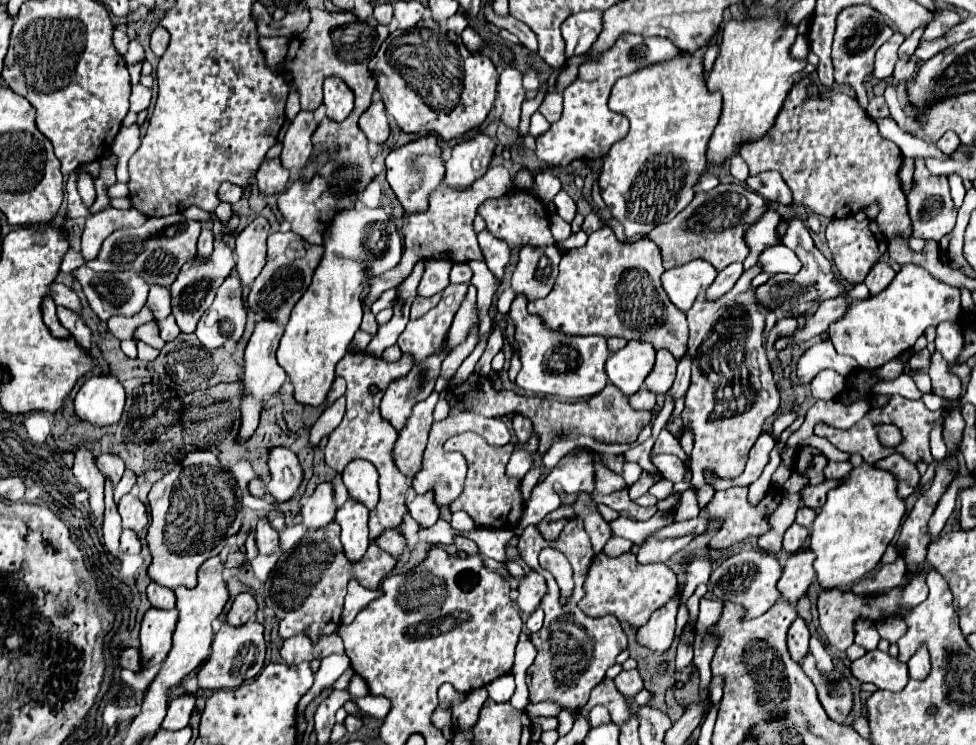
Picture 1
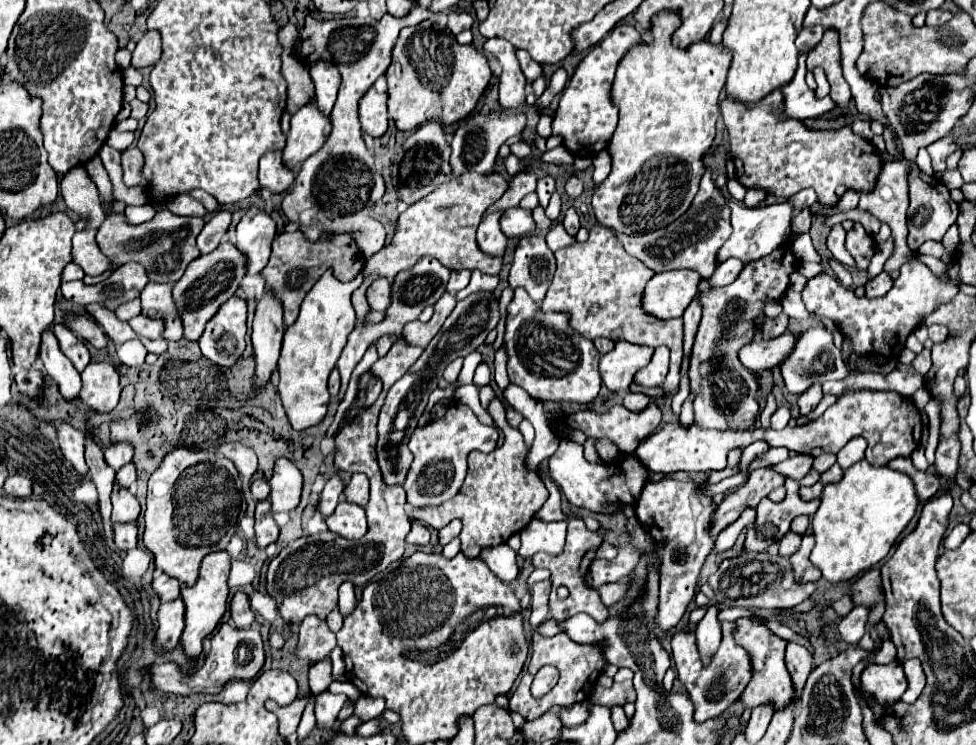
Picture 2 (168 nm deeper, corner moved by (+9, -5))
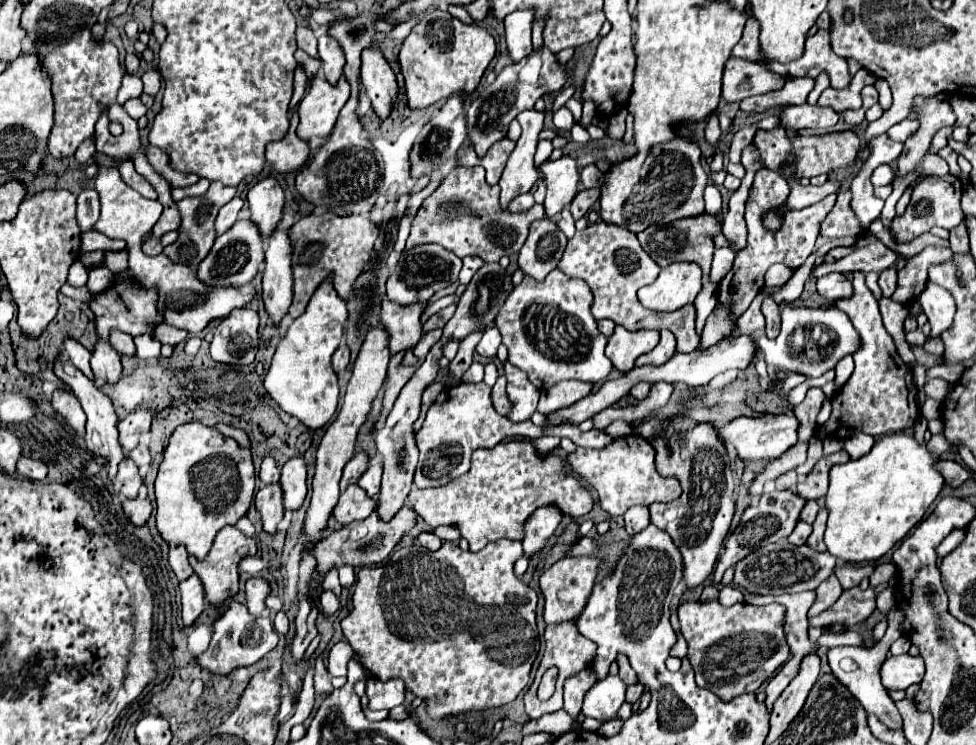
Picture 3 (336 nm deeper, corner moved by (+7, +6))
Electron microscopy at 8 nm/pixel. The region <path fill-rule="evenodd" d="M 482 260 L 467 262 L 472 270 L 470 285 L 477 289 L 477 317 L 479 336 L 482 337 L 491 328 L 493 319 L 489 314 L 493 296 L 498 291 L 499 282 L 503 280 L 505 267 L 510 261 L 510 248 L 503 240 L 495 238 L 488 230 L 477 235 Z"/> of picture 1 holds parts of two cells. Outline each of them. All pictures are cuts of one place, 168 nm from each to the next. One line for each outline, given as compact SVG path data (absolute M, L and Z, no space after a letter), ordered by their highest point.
M483 230L477 235L480 250L482 252L485 265L496 278L496 281L503 280L505 267L510 261L510 248L503 240L495 238L488 230Z
M472 260L467 262L472 270L470 285L477 289L477 317L479 320L479 336L482 337L491 328L493 319L489 314L493 296L498 291L499 282L490 272L484 260Z

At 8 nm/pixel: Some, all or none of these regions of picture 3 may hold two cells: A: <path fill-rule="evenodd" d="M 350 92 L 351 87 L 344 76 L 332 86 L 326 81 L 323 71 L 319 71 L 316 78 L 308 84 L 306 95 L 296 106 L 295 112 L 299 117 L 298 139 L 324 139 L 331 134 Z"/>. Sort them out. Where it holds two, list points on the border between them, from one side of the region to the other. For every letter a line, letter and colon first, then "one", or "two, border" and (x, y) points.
A: one

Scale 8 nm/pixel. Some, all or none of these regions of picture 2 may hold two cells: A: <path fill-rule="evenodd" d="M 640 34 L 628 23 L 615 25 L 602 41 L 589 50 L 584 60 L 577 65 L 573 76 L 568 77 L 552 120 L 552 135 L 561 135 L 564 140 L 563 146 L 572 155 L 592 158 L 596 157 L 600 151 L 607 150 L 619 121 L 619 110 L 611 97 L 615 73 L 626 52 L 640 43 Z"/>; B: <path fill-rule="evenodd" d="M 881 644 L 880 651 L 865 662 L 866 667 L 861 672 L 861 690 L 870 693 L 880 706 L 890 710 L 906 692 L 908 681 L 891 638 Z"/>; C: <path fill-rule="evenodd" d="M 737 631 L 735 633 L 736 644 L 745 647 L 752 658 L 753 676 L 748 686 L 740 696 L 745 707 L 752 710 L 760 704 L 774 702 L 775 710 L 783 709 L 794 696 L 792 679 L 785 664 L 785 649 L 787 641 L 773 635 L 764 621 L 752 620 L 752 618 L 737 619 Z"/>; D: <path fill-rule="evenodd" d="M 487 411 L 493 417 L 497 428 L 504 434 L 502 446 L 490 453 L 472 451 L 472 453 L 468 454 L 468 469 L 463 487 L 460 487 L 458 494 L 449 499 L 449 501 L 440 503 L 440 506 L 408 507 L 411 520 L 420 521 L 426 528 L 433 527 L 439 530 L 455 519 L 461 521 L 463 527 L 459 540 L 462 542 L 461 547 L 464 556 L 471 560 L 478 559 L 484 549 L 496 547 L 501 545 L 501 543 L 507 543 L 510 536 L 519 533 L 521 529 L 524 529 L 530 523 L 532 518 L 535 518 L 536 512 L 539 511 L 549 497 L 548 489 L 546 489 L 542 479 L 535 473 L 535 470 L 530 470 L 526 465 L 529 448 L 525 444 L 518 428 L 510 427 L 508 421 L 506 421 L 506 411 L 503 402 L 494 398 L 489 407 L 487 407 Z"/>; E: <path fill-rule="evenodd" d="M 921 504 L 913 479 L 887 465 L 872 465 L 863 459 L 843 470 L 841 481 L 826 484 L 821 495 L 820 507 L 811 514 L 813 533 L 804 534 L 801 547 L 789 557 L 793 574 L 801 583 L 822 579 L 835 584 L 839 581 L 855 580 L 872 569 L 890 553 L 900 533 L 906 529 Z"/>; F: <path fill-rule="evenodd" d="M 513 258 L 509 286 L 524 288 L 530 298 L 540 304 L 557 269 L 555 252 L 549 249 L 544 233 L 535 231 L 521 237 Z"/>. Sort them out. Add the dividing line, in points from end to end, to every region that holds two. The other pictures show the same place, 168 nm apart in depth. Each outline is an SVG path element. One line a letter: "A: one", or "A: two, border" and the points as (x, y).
A: one
B: two, border (896, 660), (885, 664), (873, 663), (866, 665)
C: one
D: one
E: two, border (813, 533), (814, 546), (809, 555), (809, 560), (818, 569), (821, 576)
F: one

